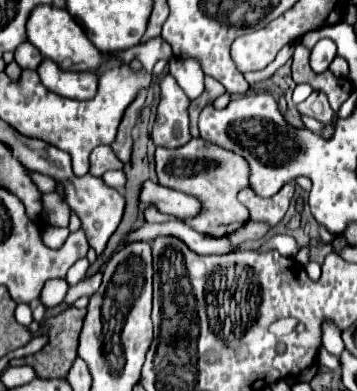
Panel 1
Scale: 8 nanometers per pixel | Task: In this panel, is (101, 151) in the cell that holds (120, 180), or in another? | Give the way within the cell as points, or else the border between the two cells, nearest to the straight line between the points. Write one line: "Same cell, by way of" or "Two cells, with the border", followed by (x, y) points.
Two cells, with the border (102, 178), (102, 176), (106, 172), (109, 172), (110, 170), (122, 169)

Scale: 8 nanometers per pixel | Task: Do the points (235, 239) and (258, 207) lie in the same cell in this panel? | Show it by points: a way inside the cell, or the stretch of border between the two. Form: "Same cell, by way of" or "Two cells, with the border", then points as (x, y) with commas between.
Two cells, with the border (249, 221), (252, 221), (253, 223), (267, 224), (267, 227), (269, 227), (271, 231)

